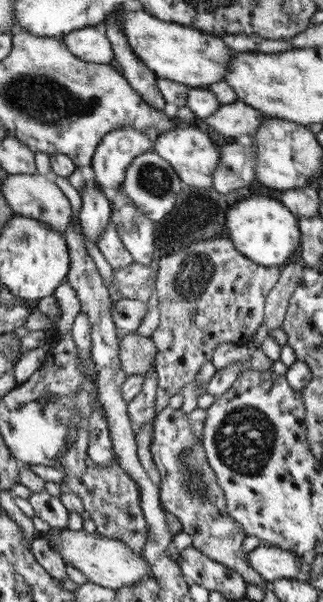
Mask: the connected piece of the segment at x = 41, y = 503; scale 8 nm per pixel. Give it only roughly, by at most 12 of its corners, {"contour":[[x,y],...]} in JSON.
{"contour":[[44,489],[27,499],[35,515],[55,529],[66,529],[69,511]]}

